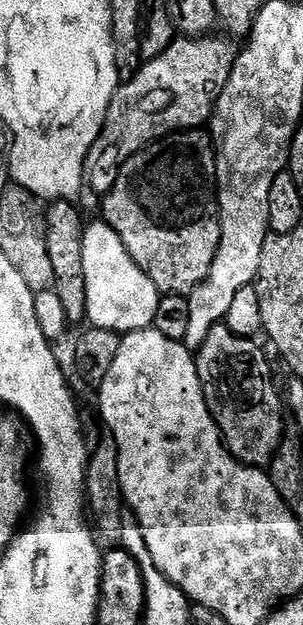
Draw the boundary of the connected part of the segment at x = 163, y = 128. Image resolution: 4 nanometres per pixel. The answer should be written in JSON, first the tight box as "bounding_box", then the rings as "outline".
{"bounding_box":[78,35,238,214],"outline":[[[216,35],[173,40],[168,49],[158,54],[158,58],[141,63],[140,69],[117,88],[108,107],[108,117],[100,136],[94,142],[88,157],[84,159],[84,185],[80,187],[78,200],[85,213],[91,214],[95,208],[97,211],[101,207],[104,197],[110,194],[122,166],[134,154],[138,154],[155,140],[172,135],[173,132],[196,130],[211,121],[212,111],[216,109],[218,98],[230,78],[238,55],[238,48],[232,45],[235,43],[231,39]]]}

